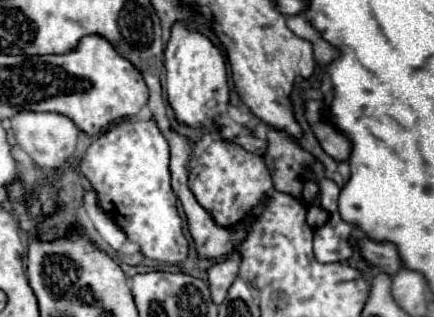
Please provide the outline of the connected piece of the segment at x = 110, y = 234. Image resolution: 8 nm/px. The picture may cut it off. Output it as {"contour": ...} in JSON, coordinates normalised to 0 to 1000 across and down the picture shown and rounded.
{"contour":[[[198,599],[189,637],[194,637],[194,662],[207,681],[207,694],[212,694],[217,719],[221,719],[221,732],[230,738],[230,751],[244,770],[253,770],[263,789],[276,789],[295,763],[290,732],[230,656],[221,606],[217,599]]]}

